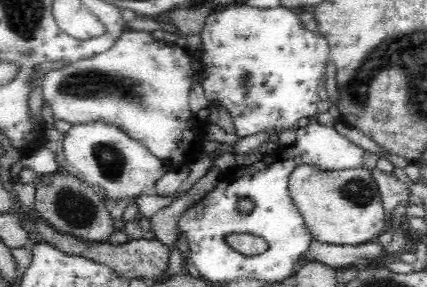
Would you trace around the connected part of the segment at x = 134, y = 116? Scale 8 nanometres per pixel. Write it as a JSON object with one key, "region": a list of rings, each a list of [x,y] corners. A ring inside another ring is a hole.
{"region":[[[127,29],[103,53],[81,58],[55,71],[47,71],[41,77],[41,95],[43,101],[51,107],[55,120],[63,119],[71,124],[97,120],[110,122],[135,141],[141,142],[157,159],[172,167],[180,166],[199,152],[197,147],[204,139],[204,125],[189,108],[191,79],[196,72],[189,53],[190,48],[183,37],[163,29],[152,32]]]}

